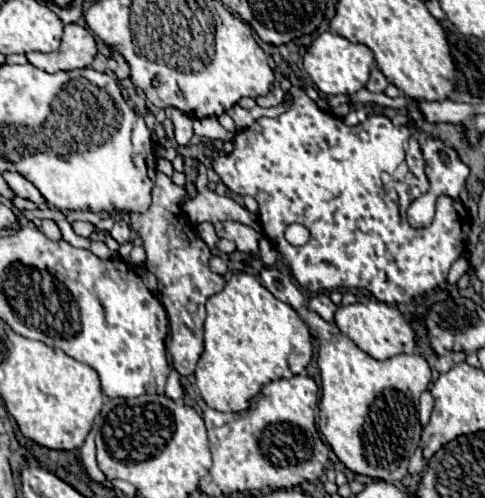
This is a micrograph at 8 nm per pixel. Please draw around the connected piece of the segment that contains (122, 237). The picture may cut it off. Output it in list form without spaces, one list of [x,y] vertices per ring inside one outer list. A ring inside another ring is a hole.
[[[116,220],[116,224],[112,226],[110,230],[110,236],[118,242],[118,244],[124,244],[130,240],[130,226],[124,222],[124,220]]]

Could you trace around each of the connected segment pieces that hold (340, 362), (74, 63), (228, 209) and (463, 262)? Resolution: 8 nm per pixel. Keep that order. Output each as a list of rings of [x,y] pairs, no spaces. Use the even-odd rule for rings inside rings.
[[[276,268],[260,270],[260,282],[282,302],[292,306],[318,338],[316,364],[322,376],[322,396],[318,404],[318,430],[346,464],[348,470],[384,482],[402,480],[408,474],[408,460],[420,444],[422,426],[418,422],[418,400],[430,384],[430,366],[420,354],[398,354],[388,360],[374,360],[364,354],[336,324],[322,320],[304,306],[304,296],[296,284]]]
[[[66,24],[58,50],[48,52],[48,54],[28,52],[26,58],[36,68],[54,74],[60,70],[74,70],[74,68],[90,66],[96,52],[98,52],[96,40],[86,28],[78,24]]]
[[[198,162],[198,178],[196,178],[198,194],[196,194],[196,198],[186,200],[182,206],[182,210],[190,218],[190,222],[194,222],[194,224],[212,222],[214,224],[220,220],[234,220],[234,222],[240,222],[240,224],[254,228],[256,232],[262,232],[258,216],[250,214],[246,208],[236,204],[232,198],[210,192],[206,188],[206,184],[208,184],[206,166],[202,162]]]
[[[460,257],[450,268],[449,275],[447,278],[448,282],[451,285],[457,284],[458,280],[467,271],[468,266],[469,261],[464,257]]]

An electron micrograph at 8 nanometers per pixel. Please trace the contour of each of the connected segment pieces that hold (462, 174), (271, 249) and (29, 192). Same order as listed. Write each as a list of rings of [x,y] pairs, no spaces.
[[[426,136],[426,140],[422,142],[422,154],[426,160],[430,190],[436,196],[446,194],[456,200],[468,178],[468,166],[460,160],[458,152],[446,146],[440,138]]]
[[[262,237],[259,240],[260,258],[267,267],[272,267],[279,256],[278,251],[271,242],[266,238]]]
[[[4,172],[4,180],[16,196],[32,200],[34,204],[44,204],[46,202],[44,196],[40,194],[40,190],[34,184],[30,184],[28,180],[24,180],[24,176],[20,176],[18,172]]]

